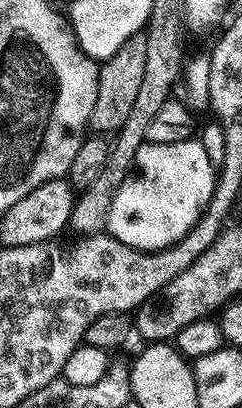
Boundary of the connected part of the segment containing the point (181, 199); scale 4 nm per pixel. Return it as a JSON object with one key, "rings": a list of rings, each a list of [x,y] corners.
{"rings":[[[187,139],[159,145],[145,143],[136,151],[133,170],[115,192],[108,211],[105,232],[133,249],[153,251],[175,245],[206,210],[207,203],[212,199],[215,180],[216,166],[208,159],[201,140]]]}

